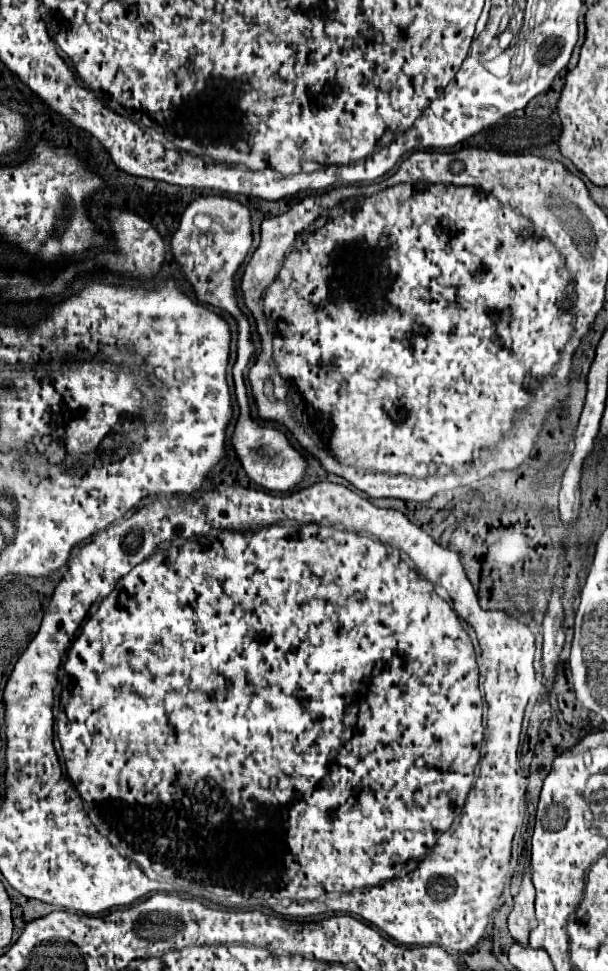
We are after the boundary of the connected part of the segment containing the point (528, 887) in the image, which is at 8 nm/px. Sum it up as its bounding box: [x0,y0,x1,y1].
[508,871,536,945]

